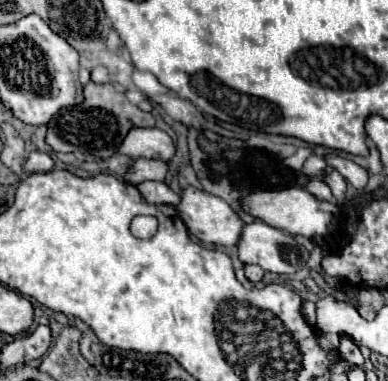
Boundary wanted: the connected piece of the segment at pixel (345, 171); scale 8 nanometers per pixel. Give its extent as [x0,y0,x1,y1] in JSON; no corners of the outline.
[324,155,368,189]

